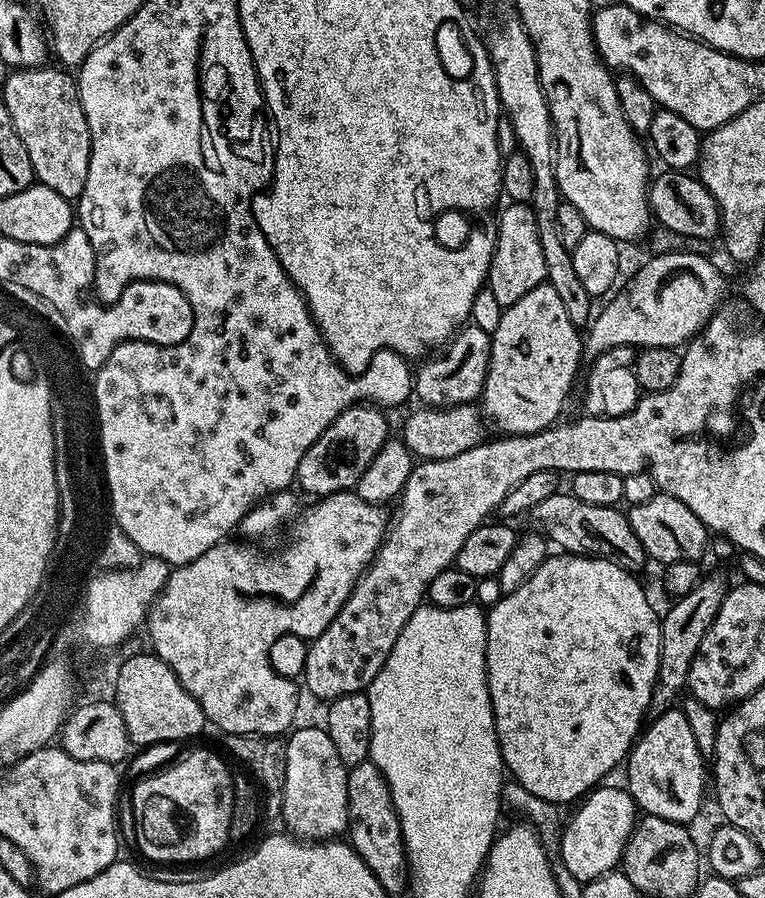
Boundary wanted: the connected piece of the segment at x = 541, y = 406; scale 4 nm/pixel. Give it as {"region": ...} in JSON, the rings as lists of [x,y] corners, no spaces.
{"region":[[[547,282],[534,286],[534,290],[522,294],[518,302],[507,305],[501,314],[498,328],[491,334],[490,366],[486,370],[486,382],[482,397],[482,412],[497,428],[497,433],[510,436],[529,436],[550,428],[561,419],[560,411],[568,400],[568,391],[576,380],[576,371],[582,361],[582,332],[566,314],[562,297]]]}

